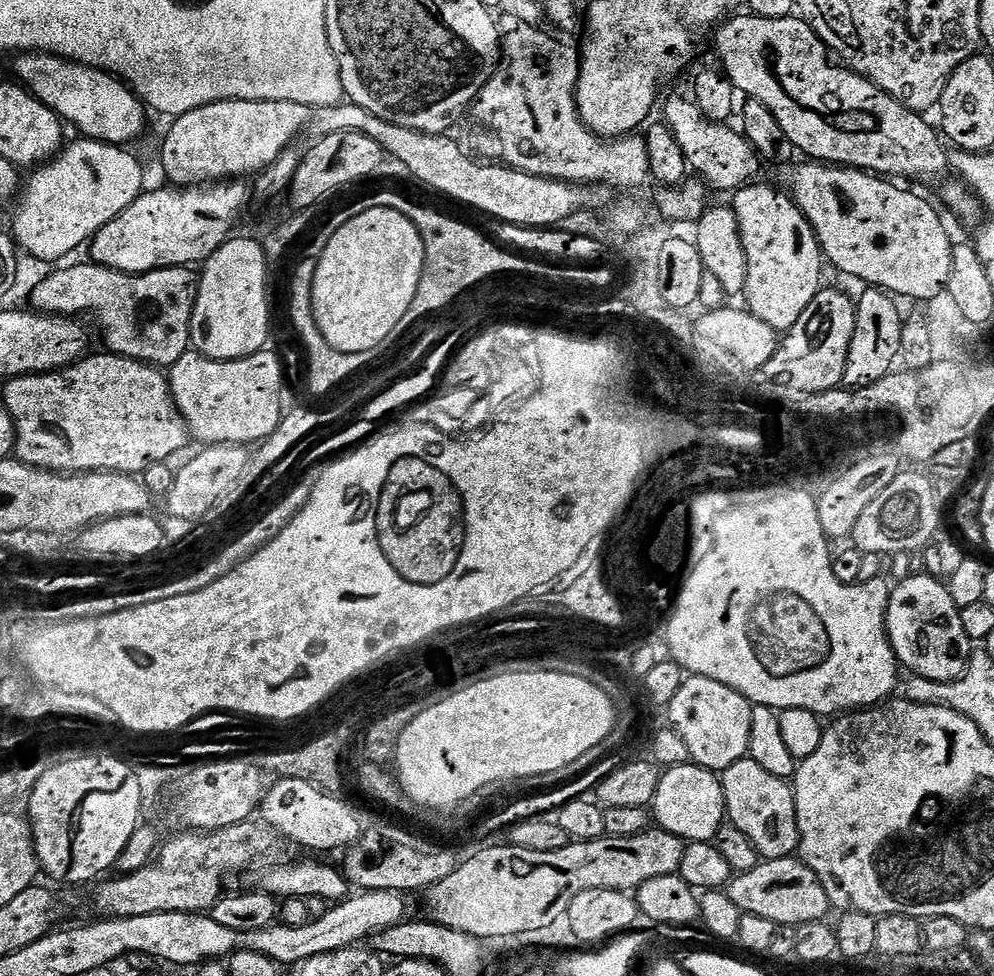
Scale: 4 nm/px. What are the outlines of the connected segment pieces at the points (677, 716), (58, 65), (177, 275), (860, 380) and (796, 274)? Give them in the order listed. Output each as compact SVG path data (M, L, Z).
M689 675L683 681L681 688L675 694L673 701L666 707L668 713L667 723L676 731L678 738L686 742L689 761L703 768L708 768L717 774L723 774L734 762L748 756L750 746L750 714L754 705L743 697L742 694L722 685L721 682L712 681L710 678Z
M42 52L19 53L13 60L15 60L14 72L18 76L17 81L54 112L61 121L70 126L72 124L81 137L102 141L104 144L126 146L143 132L146 126L146 114L148 115L144 102L112 73Z
M89 263L50 274L34 290L30 304L35 311L43 312L49 316L84 318L89 312L96 319L96 324L100 327L101 334L104 335L104 344L108 347L105 349L109 353L167 370L174 362L178 362L178 358L182 358L182 354L186 354L190 350L192 315L199 289L199 275L191 267L159 268L153 272L143 272L135 276L107 268L101 264Z
M871 286L863 289L860 300L855 301L856 321L854 338L850 338L850 354L846 358L844 384L851 389L878 382L893 371L898 360L898 350L902 346L902 330L905 321L900 316L900 308L889 293Z
M760 183L746 184L743 188L736 189L731 197L730 212L736 218L742 250L746 250L746 286L742 290L742 296L743 299L748 299L746 308L754 314L754 318L762 318L766 326L773 328L777 334L783 334L792 329L798 318L802 318L802 310L806 310L806 306L810 306L810 302L814 302L820 293L822 253L810 222L800 213L800 208L793 202L791 195Z

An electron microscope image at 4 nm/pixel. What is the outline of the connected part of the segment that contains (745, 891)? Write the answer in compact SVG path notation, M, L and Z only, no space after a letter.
M795 855L777 860L764 860L758 866L754 866L754 870L733 875L726 891L734 902L734 906L740 908L741 913L758 914L762 918L770 918L770 922L774 922L778 926L807 926L829 919L827 916L828 912L830 913L830 905L826 890L822 890L822 882L818 882L818 878L812 873L810 866Z

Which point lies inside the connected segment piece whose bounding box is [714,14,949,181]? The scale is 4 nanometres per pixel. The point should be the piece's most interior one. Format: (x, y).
(834, 115)

